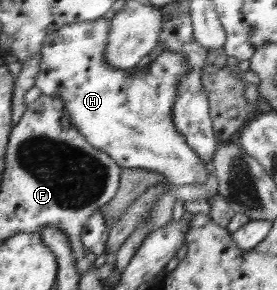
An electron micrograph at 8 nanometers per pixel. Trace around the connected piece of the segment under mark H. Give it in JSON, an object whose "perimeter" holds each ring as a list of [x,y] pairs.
{"perimeter":[[[103,17],[95,20],[69,23],[45,36],[41,44],[39,74],[35,86],[42,94],[61,97],[65,101],[65,113],[71,117],[73,127],[79,129],[85,140],[93,147],[109,153],[121,167],[146,169],[161,174],[166,182],[180,187],[187,184],[203,184],[209,177],[205,163],[197,151],[185,144],[185,139],[173,121],[173,106],[176,106],[177,81],[187,73],[187,62],[183,52],[165,50],[149,66],[138,65],[129,70],[117,70],[105,62],[105,47],[109,42],[109,23]]]}

